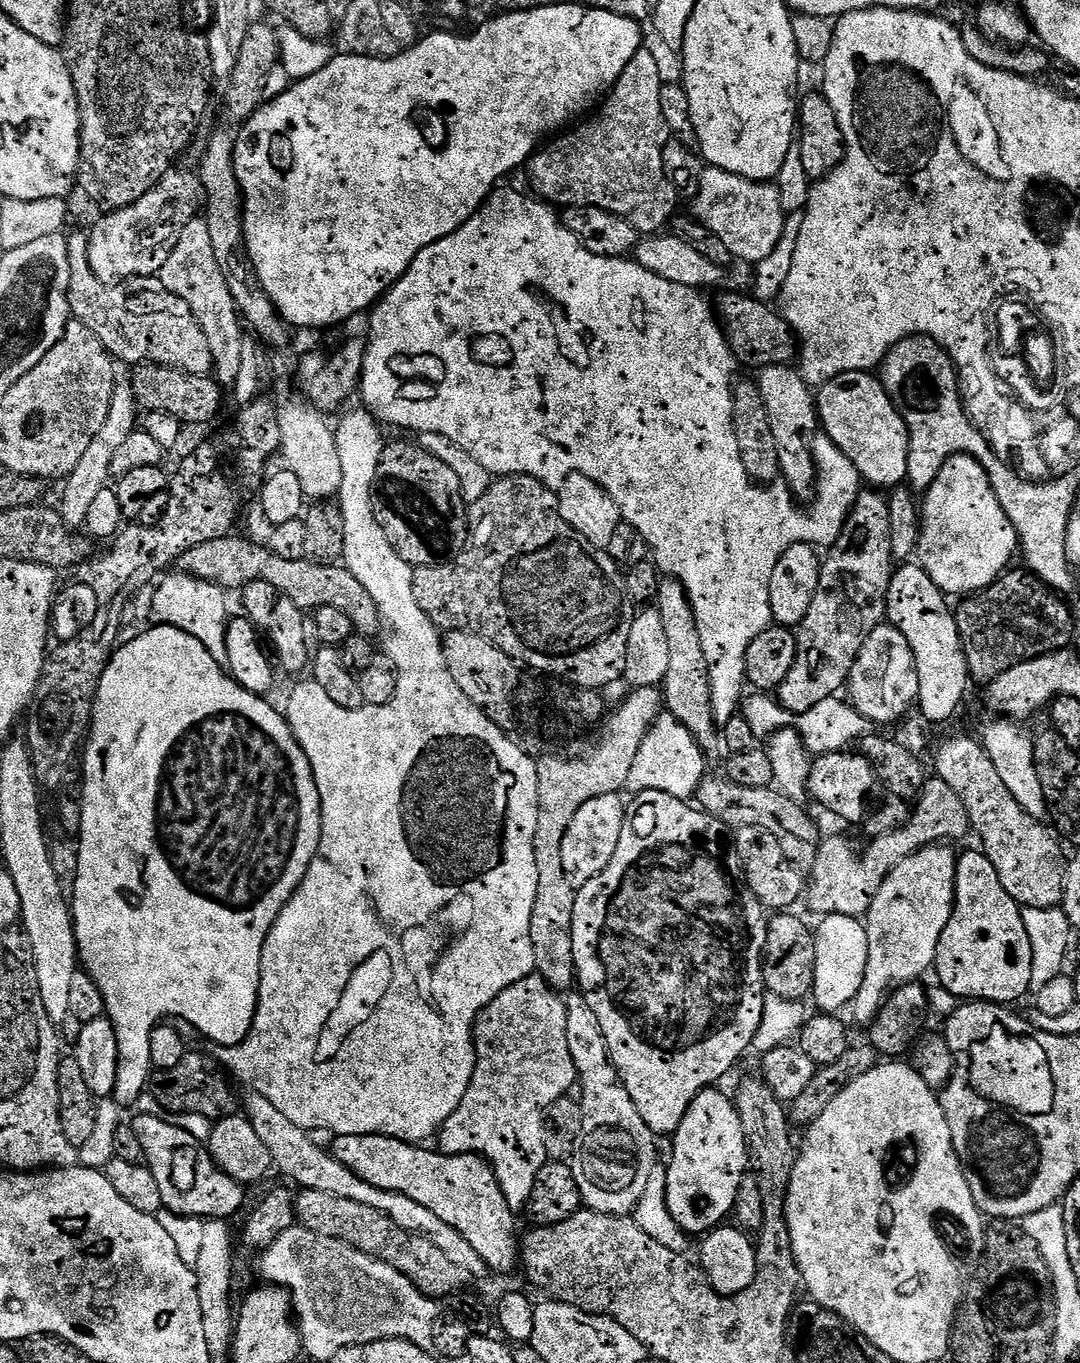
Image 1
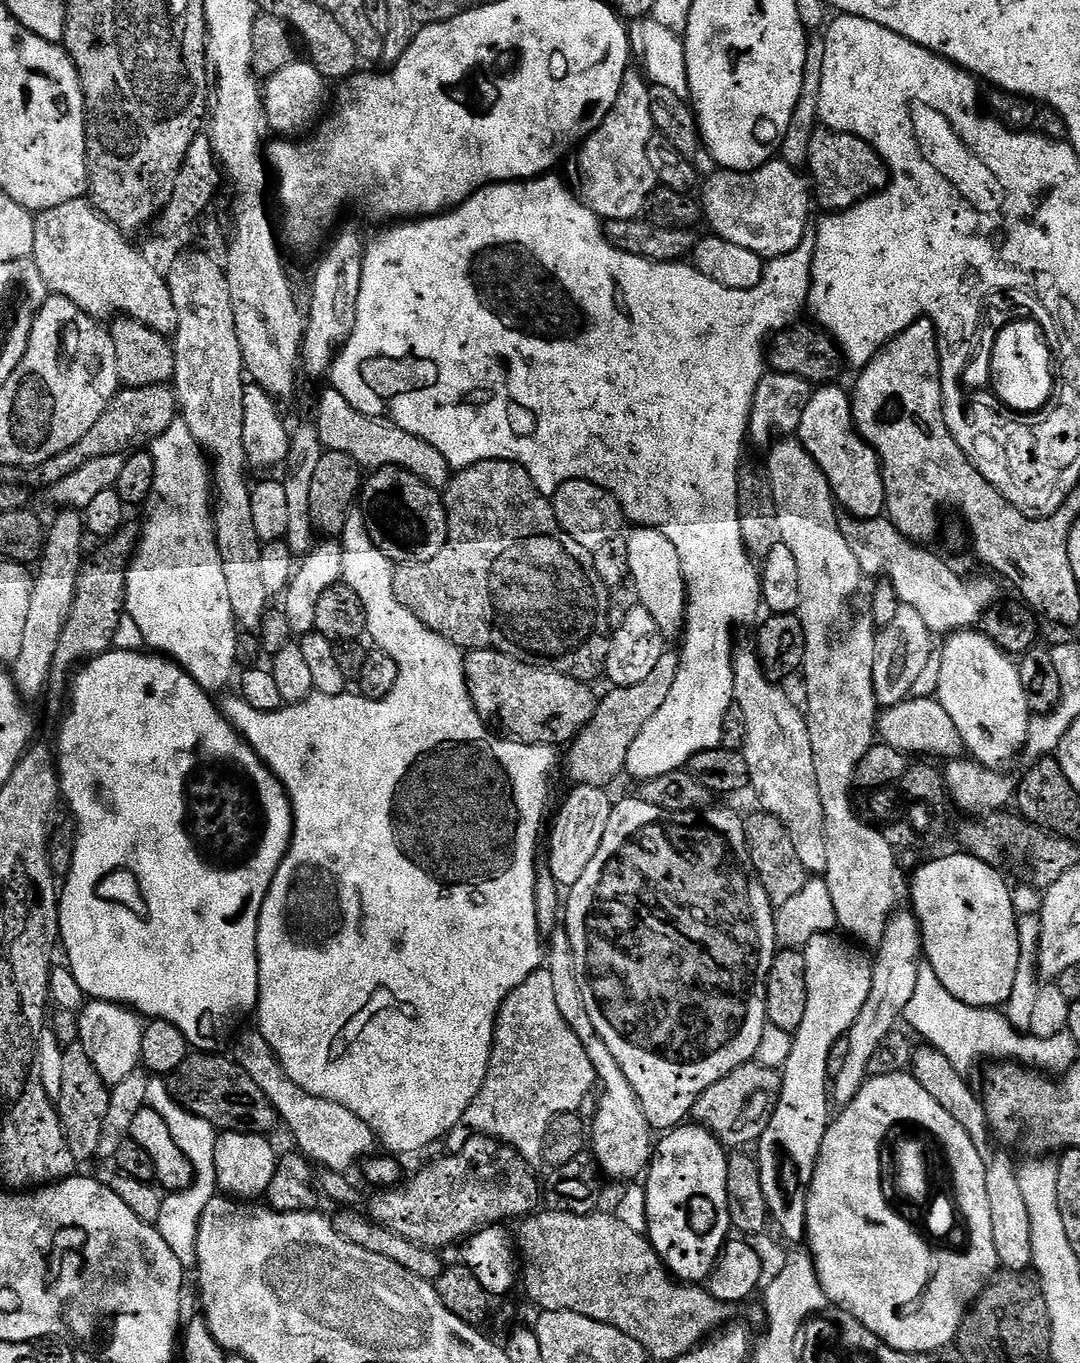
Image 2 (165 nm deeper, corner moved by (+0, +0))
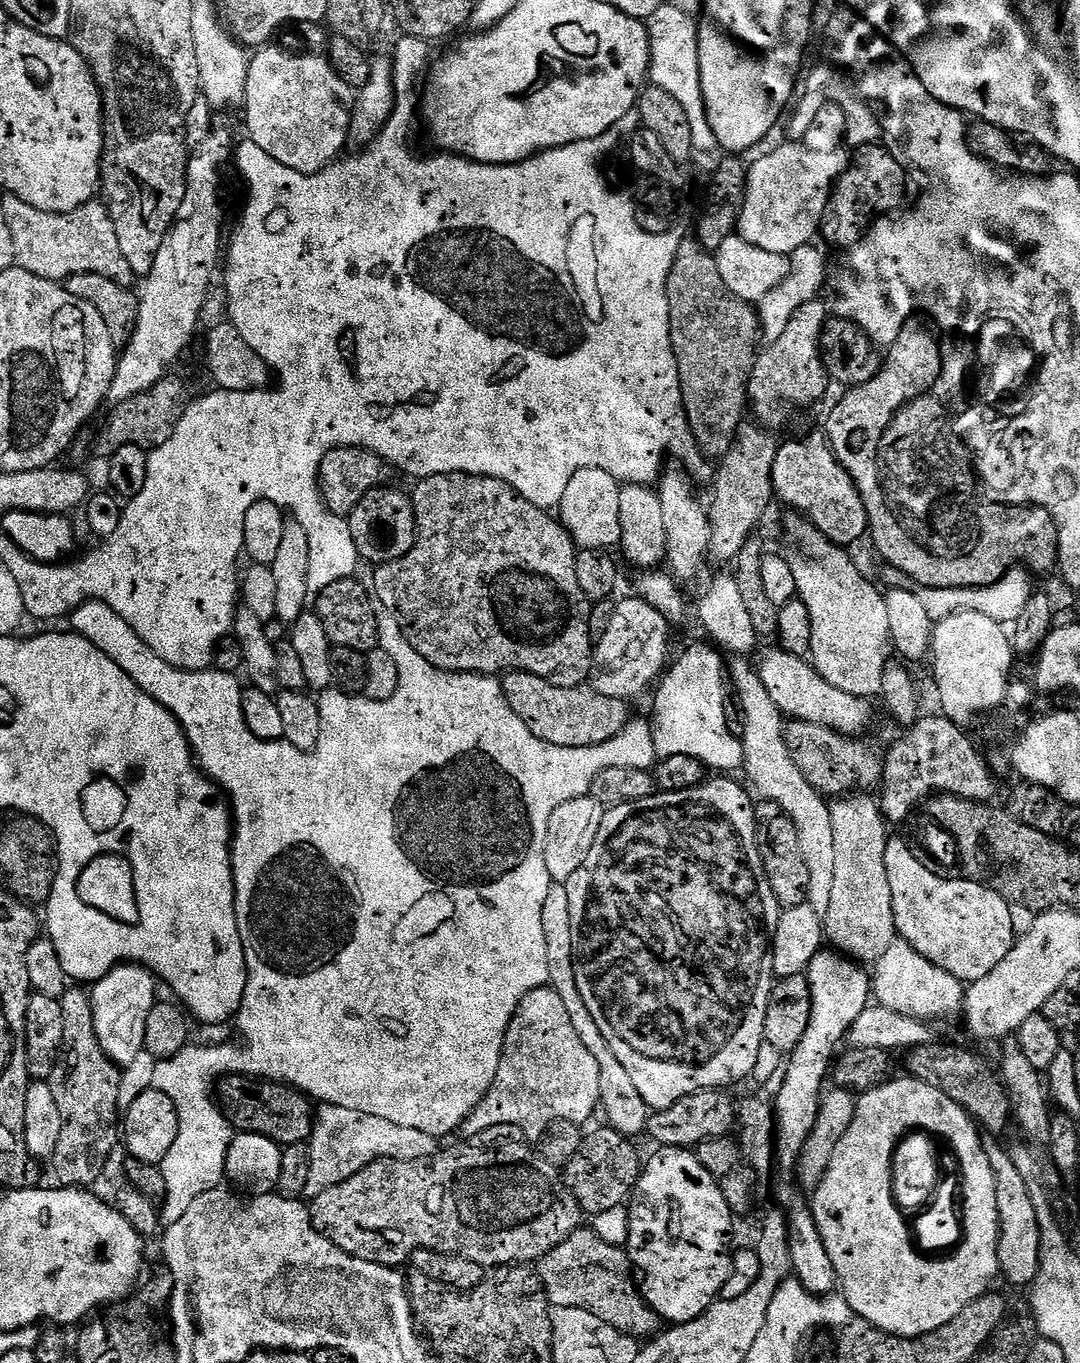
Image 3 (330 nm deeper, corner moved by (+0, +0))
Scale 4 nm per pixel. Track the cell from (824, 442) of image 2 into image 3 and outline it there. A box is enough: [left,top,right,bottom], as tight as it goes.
[772,431,868,546]

